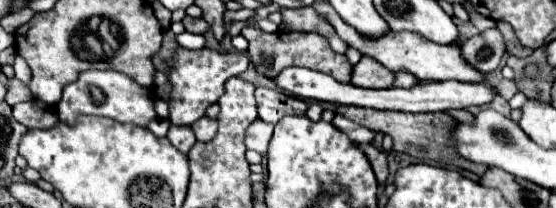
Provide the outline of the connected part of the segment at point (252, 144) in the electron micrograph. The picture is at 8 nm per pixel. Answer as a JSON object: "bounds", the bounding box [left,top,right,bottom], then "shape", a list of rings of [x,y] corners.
{"bounds":[245,118,273,156],"shape":[[[259,118],[247,128],[247,136],[245,136],[245,146],[249,150],[255,150],[259,152],[261,156],[267,154],[267,146],[269,146],[269,140],[271,140],[271,134],[273,134],[273,124],[267,124],[267,122],[261,122]]]}

